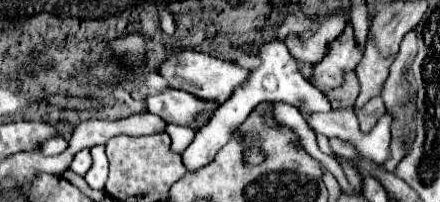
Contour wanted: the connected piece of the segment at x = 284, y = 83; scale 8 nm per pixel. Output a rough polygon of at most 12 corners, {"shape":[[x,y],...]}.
{"shape":[[261,44],[261,64],[185,148],[183,164],[209,164],[261,102],[331,112],[287,48]]}

